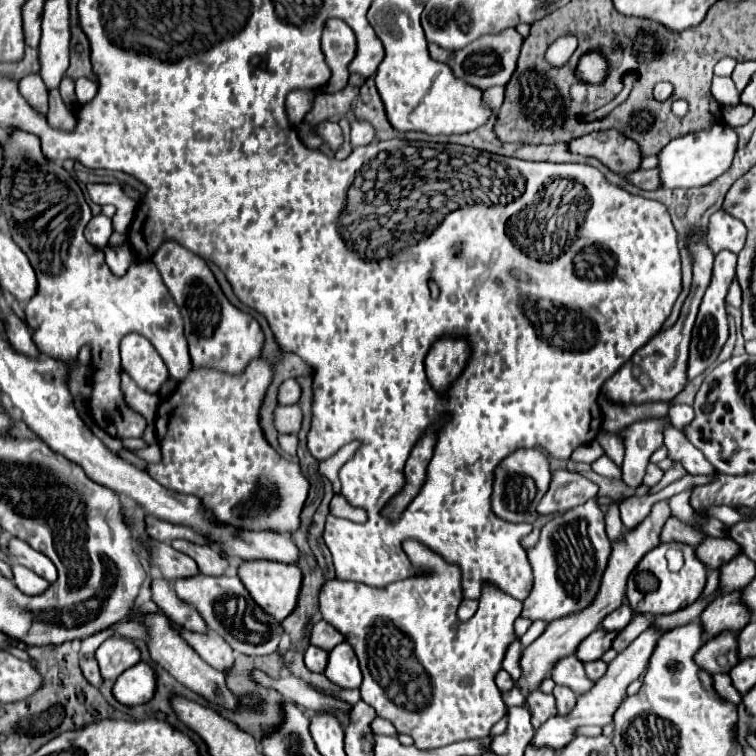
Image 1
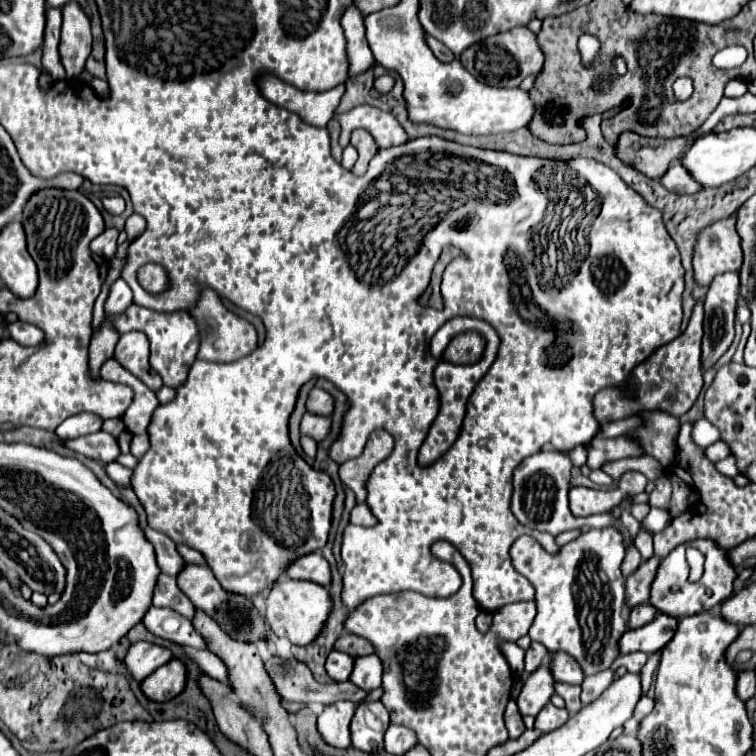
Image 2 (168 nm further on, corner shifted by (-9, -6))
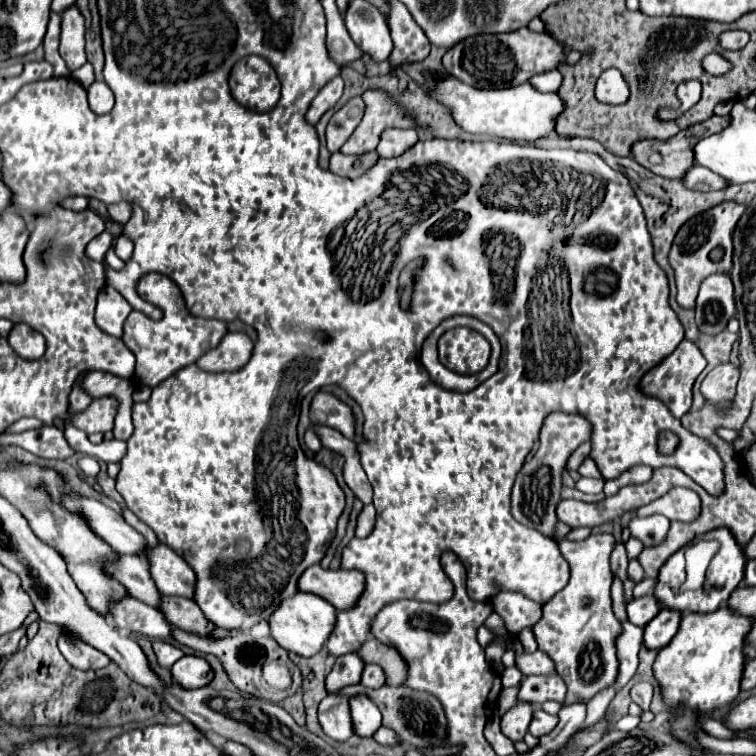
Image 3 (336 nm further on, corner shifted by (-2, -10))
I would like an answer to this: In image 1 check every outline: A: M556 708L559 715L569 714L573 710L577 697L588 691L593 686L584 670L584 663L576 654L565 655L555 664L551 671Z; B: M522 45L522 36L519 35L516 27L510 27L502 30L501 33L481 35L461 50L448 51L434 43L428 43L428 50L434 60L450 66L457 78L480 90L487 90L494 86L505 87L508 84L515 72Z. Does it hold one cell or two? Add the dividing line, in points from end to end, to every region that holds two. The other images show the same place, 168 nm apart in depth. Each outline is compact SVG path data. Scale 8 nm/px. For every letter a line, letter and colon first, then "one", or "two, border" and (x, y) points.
A: two, border (556, 685), (566, 685), (577, 696)
B: one

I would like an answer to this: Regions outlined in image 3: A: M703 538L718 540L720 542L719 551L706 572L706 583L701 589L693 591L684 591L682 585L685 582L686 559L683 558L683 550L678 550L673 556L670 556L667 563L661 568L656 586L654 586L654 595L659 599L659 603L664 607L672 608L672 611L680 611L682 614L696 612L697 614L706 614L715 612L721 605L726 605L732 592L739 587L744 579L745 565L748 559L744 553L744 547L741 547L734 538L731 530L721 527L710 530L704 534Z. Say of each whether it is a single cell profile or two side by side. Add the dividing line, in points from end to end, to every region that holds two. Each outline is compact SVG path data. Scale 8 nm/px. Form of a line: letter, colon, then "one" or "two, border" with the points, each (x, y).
A: one

